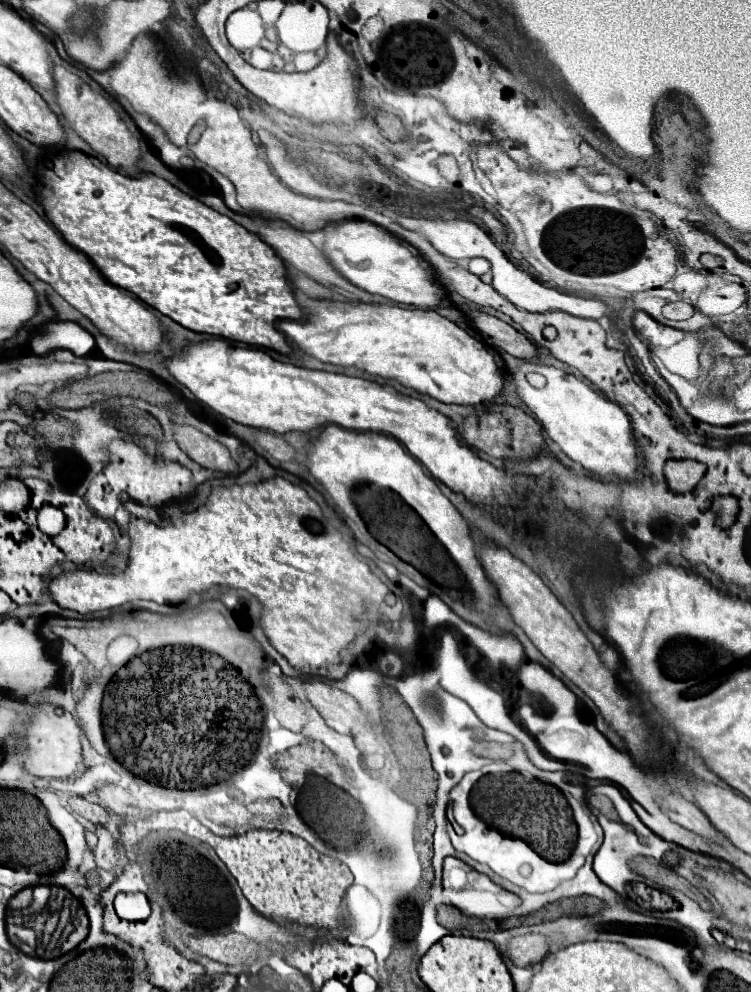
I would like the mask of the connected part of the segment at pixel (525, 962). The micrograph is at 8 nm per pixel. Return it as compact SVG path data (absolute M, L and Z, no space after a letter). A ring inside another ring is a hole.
M524 934L508 942L508 956L516 966L534 966L548 954L548 942L542 934Z

